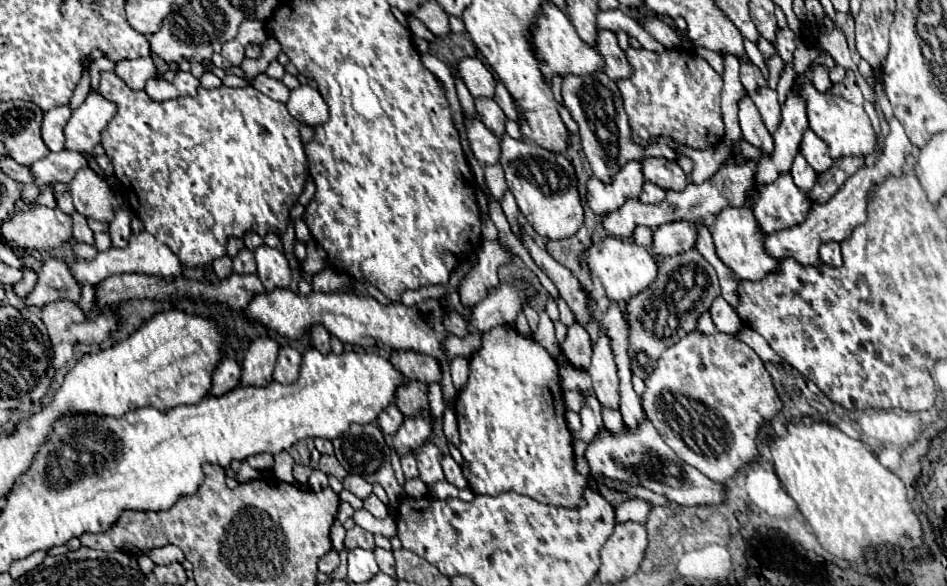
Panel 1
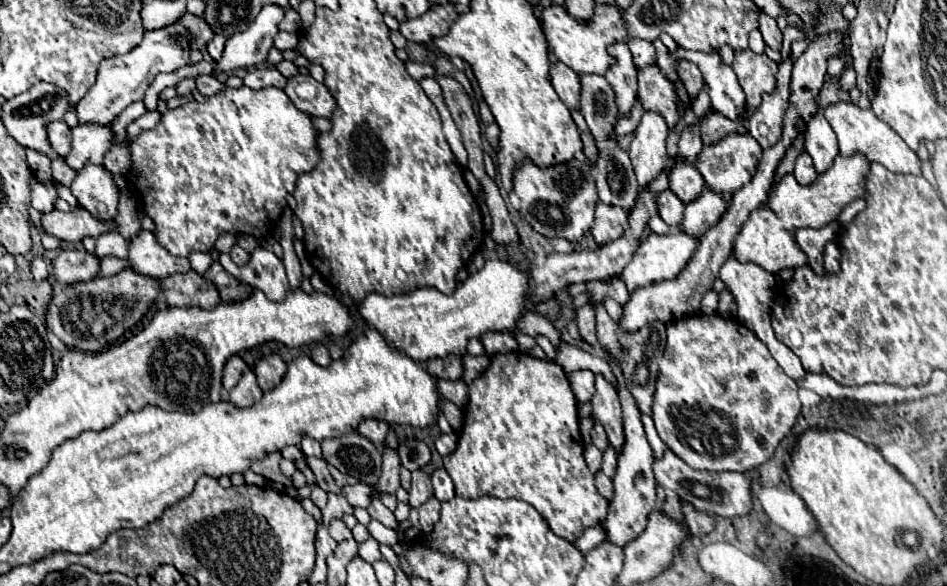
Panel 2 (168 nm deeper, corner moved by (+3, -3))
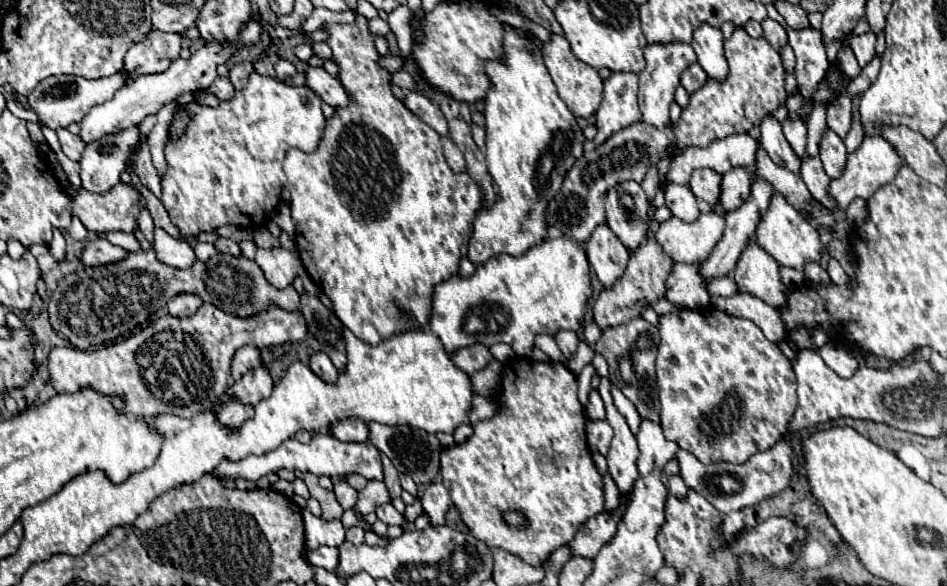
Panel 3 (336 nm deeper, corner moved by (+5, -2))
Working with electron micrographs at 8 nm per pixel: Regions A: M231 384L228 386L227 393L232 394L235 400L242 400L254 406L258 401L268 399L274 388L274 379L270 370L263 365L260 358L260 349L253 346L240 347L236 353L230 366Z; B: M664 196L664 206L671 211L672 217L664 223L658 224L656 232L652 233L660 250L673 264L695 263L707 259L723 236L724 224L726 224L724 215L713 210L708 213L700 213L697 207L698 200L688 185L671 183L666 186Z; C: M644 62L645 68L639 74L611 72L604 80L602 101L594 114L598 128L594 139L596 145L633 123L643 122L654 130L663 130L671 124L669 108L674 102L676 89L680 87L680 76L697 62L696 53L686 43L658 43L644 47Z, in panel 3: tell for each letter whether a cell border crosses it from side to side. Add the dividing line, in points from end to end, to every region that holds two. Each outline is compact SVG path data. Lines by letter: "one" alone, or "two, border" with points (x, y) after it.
A: two, border (262, 365), (250, 368), (238, 379), (231, 381)
B: two, border (700, 213), (689, 222), (672, 216)
C: two, border (638, 74), (637, 105), (642, 121)

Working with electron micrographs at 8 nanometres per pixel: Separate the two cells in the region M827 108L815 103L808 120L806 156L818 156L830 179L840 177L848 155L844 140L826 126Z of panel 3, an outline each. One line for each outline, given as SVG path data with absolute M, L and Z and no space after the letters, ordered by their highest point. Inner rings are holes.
M815 103L808 120L806 156L818 156L819 140L826 129L827 108L824 103Z
M826 126L819 140L818 159L830 179L840 177L846 163L848 152L844 140Z

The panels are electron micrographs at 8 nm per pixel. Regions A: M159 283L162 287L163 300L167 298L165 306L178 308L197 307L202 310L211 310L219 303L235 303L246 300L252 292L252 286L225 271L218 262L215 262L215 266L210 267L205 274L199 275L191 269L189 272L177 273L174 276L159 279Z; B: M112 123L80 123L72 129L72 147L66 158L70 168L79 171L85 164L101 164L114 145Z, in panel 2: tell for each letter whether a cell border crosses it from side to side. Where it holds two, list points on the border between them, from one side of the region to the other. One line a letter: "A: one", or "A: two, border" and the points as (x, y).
A: two, border (201, 276), (215, 288), (220, 302)
B: one

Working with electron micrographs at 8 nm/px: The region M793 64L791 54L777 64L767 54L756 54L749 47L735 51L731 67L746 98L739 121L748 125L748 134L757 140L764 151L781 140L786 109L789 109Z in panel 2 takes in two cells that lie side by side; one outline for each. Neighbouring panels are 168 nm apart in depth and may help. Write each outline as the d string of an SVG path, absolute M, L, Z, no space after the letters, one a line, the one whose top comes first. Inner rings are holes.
M747 47L735 51L731 67L746 98L739 121L747 124L750 116L759 108L764 94L773 94L777 91L780 63L771 60L767 54L756 54Z
M791 54L780 63L777 74L777 91L773 94L764 94L759 108L753 116L750 116L747 123L748 134L757 140L764 151L781 140L786 109L789 109L793 64Z

